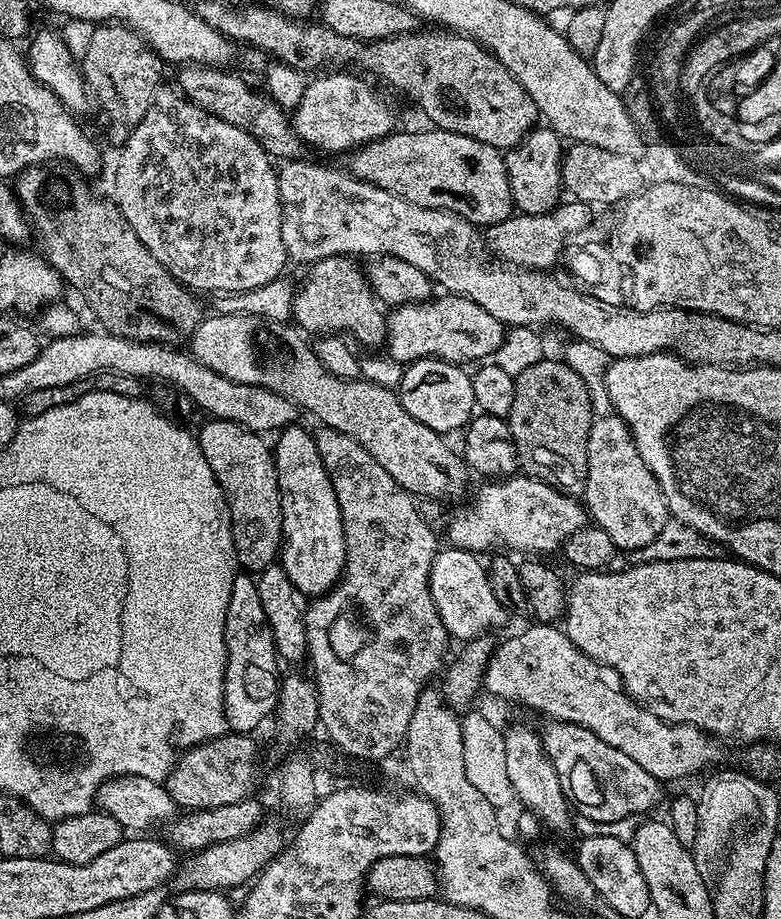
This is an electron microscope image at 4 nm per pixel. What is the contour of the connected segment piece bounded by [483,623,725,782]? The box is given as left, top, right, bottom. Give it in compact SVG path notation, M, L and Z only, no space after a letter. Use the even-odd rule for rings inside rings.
M533 623L531 627L495 645L484 671L485 693L489 692L500 700L509 700L512 704L525 704L548 716L544 718L551 721L561 720L590 730L598 738L602 738L602 742L614 746L614 750L622 750L622 754L634 758L634 762L638 762L638 766L642 766L646 774L661 782L692 776L723 758L725 745L717 737L689 724L670 724L667 720L659 720L651 710L643 708L629 696L622 678L615 670L578 650L578 646L574 646L574 642L570 642L570 638L559 627L538 623Z

